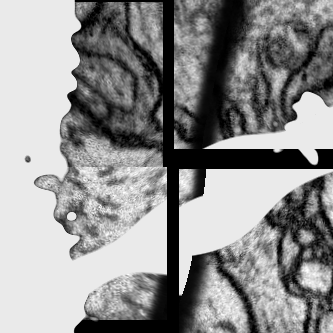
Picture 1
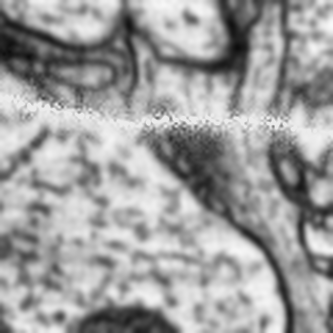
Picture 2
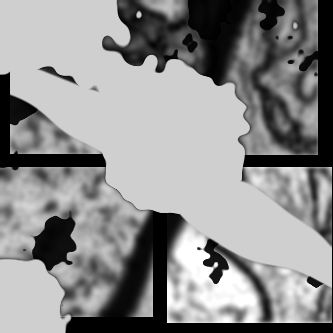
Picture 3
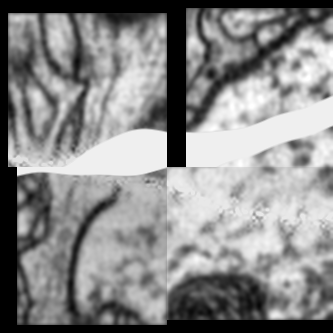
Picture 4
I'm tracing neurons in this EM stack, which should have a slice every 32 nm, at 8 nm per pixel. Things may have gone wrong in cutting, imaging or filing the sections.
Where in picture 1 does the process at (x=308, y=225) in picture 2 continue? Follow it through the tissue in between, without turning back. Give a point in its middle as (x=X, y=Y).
(x=317, y=276)

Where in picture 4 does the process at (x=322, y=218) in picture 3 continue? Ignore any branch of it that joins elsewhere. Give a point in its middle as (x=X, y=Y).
(x=40, y=229)

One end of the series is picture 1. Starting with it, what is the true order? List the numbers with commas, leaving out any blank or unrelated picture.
1, 3, 4, 2

